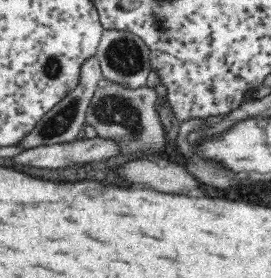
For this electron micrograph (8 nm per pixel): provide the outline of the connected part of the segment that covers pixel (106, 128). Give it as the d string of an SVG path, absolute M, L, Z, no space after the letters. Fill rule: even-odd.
M102 79L95 94L91 98L86 113L85 125L93 126L97 136L119 143L119 155L140 154L137 152L152 152L161 154L165 150L165 127L155 104L157 104L155 89L145 86L127 88Z

